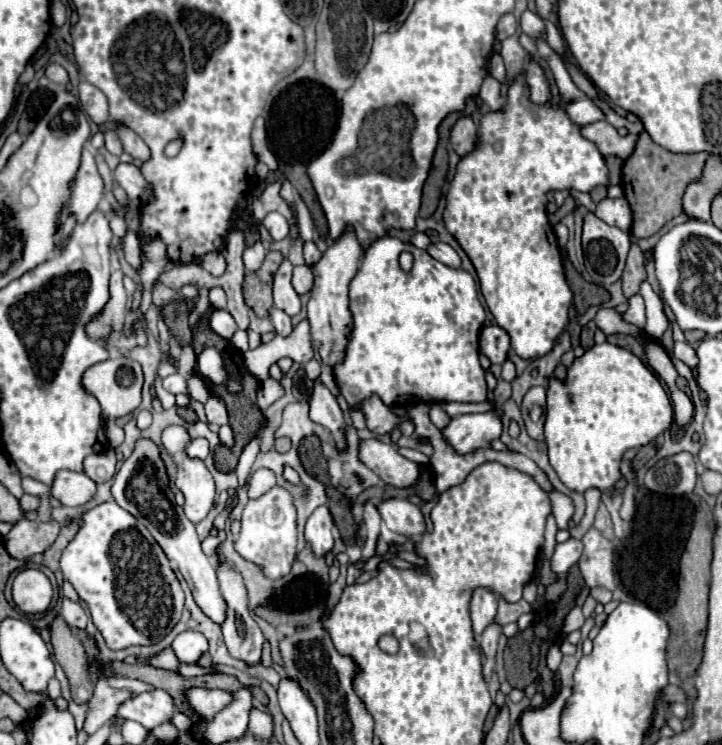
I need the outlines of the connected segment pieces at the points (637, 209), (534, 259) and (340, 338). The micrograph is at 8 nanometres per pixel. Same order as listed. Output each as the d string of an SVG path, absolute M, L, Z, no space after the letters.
M640 133L636 141L634 153L624 161L622 167L622 187L624 195L632 207L632 229L630 233L636 239L652 237L660 231L670 219L682 213L682 195L688 183L702 177L702 169L706 163L706 153L696 155L674 155L660 145L656 145L648 133Z
M518 75L516 81L508 87L506 103L502 105L502 109L488 111L480 119L476 147L468 155L460 157L456 165L456 175L450 181L450 189L446 195L446 229L450 235L454 235L464 253L470 257L480 279L482 295L490 313L494 315L496 325L510 335L512 349L522 359L538 359L554 349L556 339L568 323L568 307L572 303L560 247L556 241L552 241L552 245L548 241L548 193L564 189L588 193L590 189L602 185L608 189L608 197L620 197L620 185L610 183L608 167L602 153L592 141L582 137L582 125L574 123L562 105L562 99L560 103L532 103L524 75Z
M346 227L346 231L328 245L328 249L322 253L322 259L316 265L312 265L314 287L310 291L312 297L308 301L310 333L312 333L312 339L318 343L318 353L324 365L330 365L330 367L342 361L344 349L348 343L348 333L352 325L352 315L348 311L348 285L358 271L360 255L362 255L362 247L356 239L356 233L352 227Z

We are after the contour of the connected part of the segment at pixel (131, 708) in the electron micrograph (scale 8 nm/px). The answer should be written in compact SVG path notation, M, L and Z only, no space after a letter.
M154 689L154 691L140 693L120 703L114 717L122 721L138 721L146 729L154 729L156 725L172 721L174 713L176 713L174 701L168 695L168 691Z

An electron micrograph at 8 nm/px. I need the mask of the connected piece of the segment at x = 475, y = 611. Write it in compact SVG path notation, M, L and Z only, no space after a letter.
M476 589L470 603L472 627L476 635L482 635L482 631L496 619L496 611L498 611L498 599L486 589Z

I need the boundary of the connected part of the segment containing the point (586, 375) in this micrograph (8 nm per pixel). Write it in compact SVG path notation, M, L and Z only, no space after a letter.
M612 343L594 345L582 357L576 357L568 367L564 381L550 377L546 403L544 437L548 445L550 465L558 473L560 481L576 493L598 489L604 495L616 495L616 483L622 479L620 463L624 453L632 447L648 445L674 423L674 407L658 377L646 365L642 365L642 361L634 353Z

